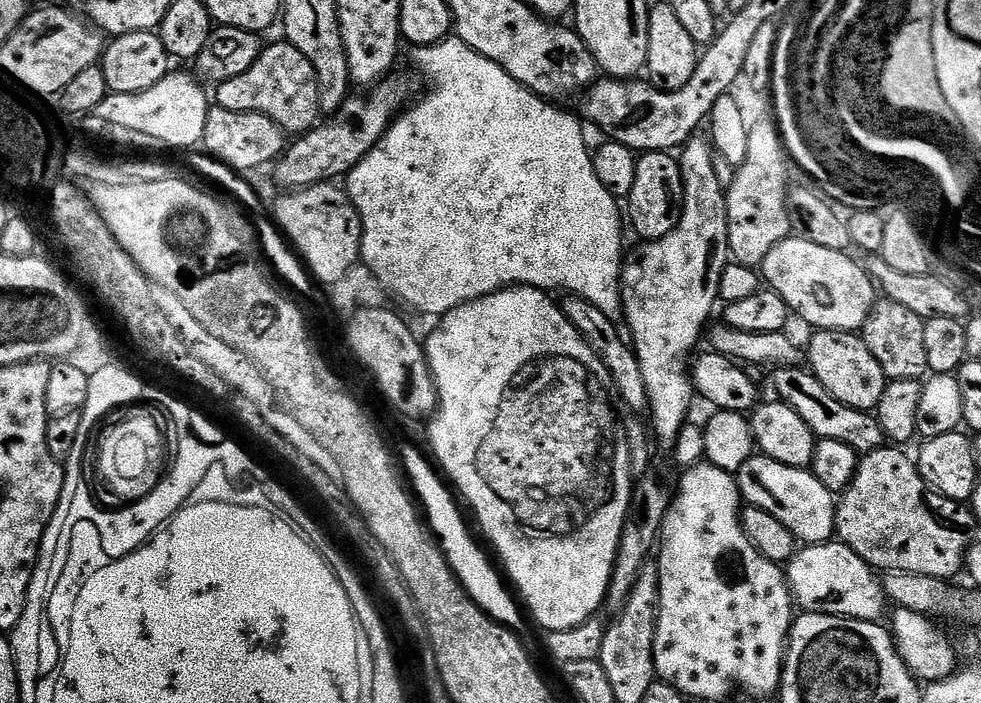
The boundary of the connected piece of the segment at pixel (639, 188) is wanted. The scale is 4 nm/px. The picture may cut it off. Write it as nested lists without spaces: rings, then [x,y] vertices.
[[[667,151],[643,153],[636,161],[634,184],[626,197],[626,216],[632,219],[632,228],[641,236],[639,239],[647,242],[670,234],[680,218],[683,202],[684,183],[677,157]]]

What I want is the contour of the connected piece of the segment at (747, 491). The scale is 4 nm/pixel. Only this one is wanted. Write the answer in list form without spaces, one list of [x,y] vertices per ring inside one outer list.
[[[754,454],[740,471],[735,473],[736,486],[740,495],[756,508],[761,508],[768,516],[773,516],[786,531],[805,545],[823,544],[833,539],[836,530],[836,510],[834,494],[811,471],[791,468],[769,456]]]

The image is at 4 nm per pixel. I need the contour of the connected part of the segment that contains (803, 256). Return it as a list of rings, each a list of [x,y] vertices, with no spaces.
[[[789,238],[778,242],[764,258],[762,280],[787,302],[811,327],[829,332],[856,332],[863,329],[878,299],[878,289],[848,252],[826,250],[814,242]]]

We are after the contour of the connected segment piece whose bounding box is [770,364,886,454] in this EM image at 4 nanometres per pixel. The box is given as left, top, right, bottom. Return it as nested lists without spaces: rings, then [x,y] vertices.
[[[778,364],[775,367],[778,369],[778,382],[780,382],[780,386],[770,386],[775,399],[781,404],[790,406],[790,410],[794,410],[794,414],[798,414],[798,418],[802,418],[802,422],[806,422],[813,437],[849,444],[860,454],[867,454],[876,448],[885,447],[886,437],[875,415],[860,412],[856,408],[838,402],[838,398],[831,396],[817,382],[811,371],[805,370],[803,367],[790,364]]]

